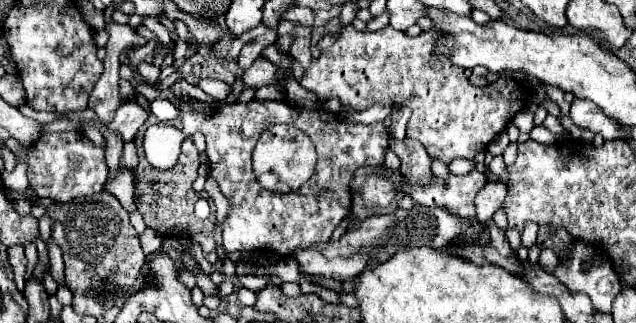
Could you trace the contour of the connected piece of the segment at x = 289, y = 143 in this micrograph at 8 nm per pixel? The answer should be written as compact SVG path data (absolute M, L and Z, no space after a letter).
M274 125L264 131L252 151L254 173L260 185L274 193L290 193L298 191L314 173L316 151L310 137L292 125Z

